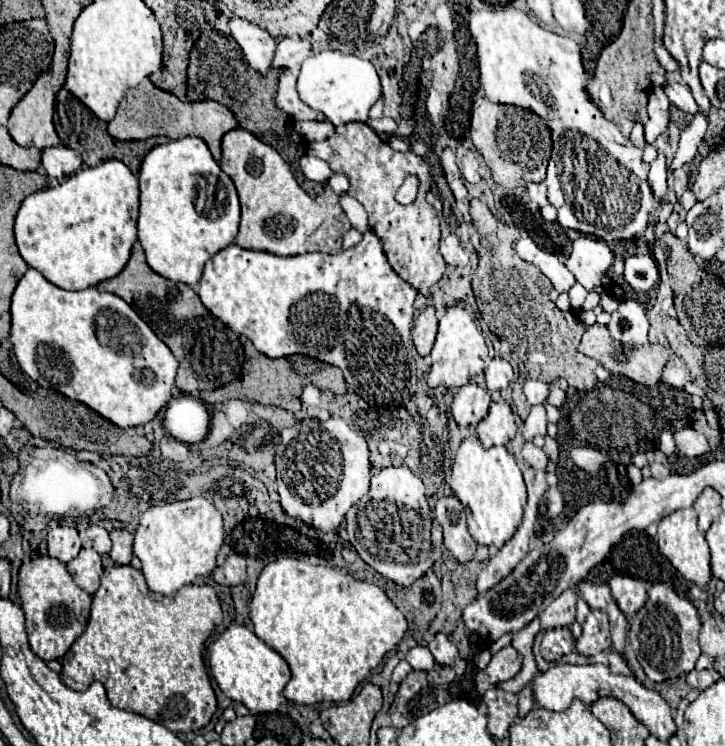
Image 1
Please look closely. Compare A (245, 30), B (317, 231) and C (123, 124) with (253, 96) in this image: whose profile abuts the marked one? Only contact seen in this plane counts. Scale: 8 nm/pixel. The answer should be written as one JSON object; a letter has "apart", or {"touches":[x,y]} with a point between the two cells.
{"A":{"touches":[246,59]},"B":{"touches":[270,146]},"C":{"touches":[219,103]}}

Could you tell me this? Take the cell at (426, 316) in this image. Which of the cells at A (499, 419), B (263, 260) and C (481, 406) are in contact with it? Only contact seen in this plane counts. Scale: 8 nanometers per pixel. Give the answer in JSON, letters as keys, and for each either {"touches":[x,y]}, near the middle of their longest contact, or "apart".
{"A":"apart","B":{"touches":[411,329]},"C":"apart"}

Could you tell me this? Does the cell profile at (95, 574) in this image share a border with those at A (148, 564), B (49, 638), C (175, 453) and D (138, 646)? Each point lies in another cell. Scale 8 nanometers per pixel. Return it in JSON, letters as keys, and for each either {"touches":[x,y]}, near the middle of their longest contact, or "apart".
{"A":"apart","B":{"touches":[76,582]},"C":"apart","D":{"touches":[99,585]}}

